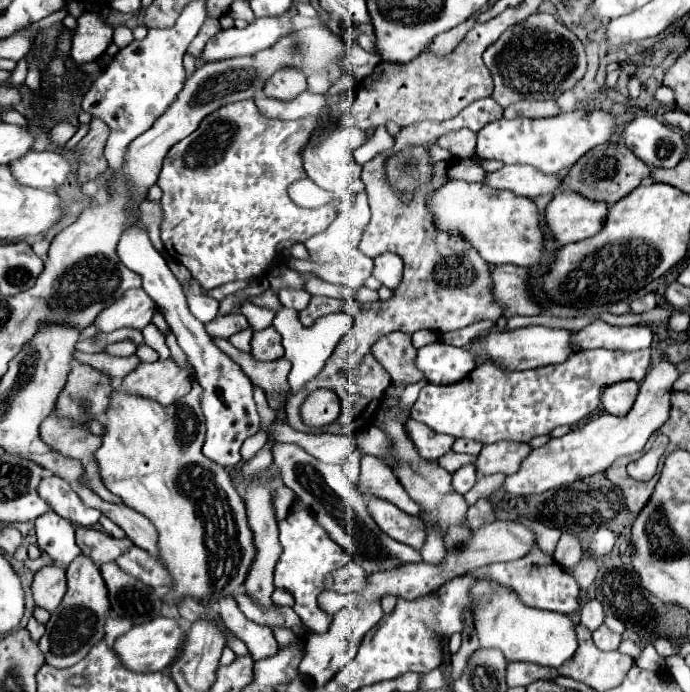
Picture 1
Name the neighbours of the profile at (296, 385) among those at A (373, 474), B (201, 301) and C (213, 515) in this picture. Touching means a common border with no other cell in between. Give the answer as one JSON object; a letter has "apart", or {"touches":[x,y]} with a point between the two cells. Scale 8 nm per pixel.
{"A":"apart","B":"apart","C":"apart"}

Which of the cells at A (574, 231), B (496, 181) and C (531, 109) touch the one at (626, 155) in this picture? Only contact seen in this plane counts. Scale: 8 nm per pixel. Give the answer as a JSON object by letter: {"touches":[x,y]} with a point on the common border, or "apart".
{"A":{"touches":[585,197]},"B":{"touches":[560,183]},"C":"apart"}

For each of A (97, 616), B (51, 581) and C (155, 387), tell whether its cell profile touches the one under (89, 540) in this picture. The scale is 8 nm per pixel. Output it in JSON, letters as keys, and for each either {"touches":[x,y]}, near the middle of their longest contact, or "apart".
{"A":{"touches":[91,559]},"B":"apart","C":"apart"}

